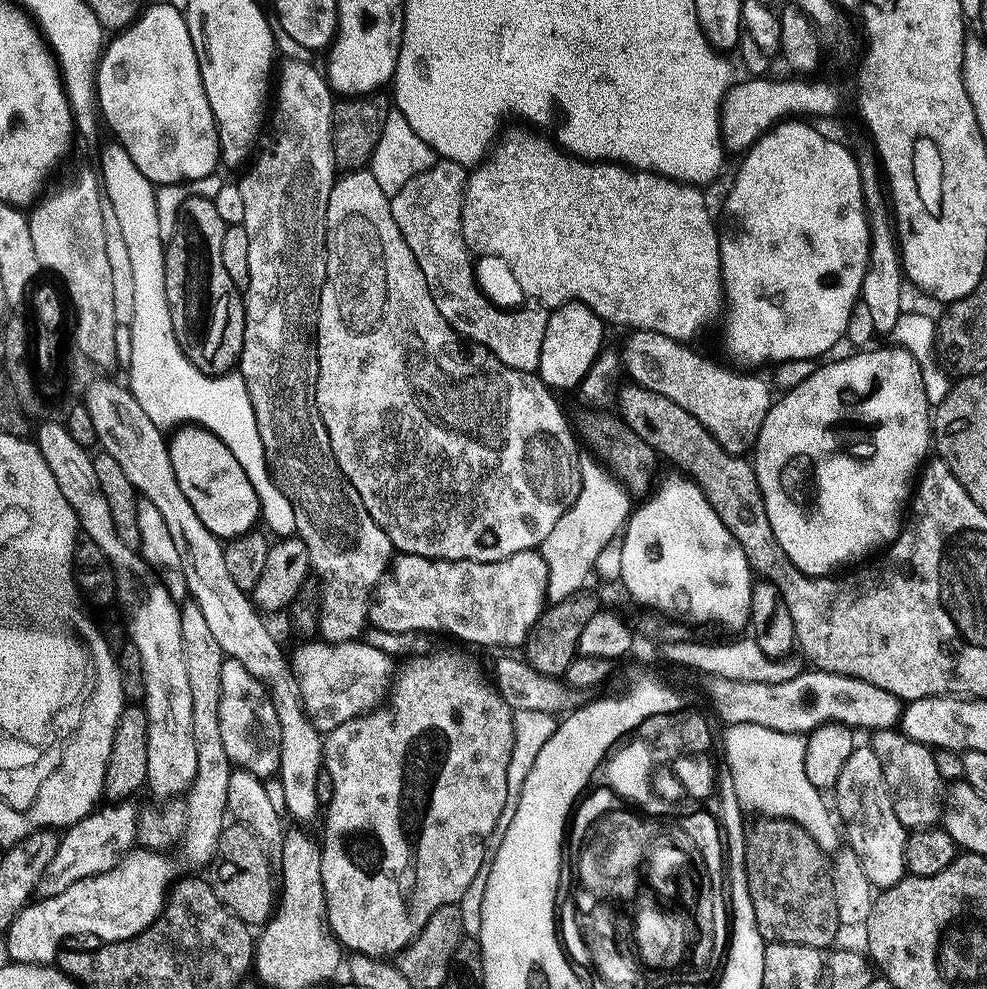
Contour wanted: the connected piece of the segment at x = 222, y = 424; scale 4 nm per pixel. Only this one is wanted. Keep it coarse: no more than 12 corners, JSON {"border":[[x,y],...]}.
{"border":[[168,300],[134,308],[127,383],[162,430],[195,426],[238,458],[263,527],[293,539],[239,374],[178,346]]}

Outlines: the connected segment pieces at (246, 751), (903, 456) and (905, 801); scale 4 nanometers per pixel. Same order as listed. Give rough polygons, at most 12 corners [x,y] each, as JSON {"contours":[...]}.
{"contours":[[[222,666],[222,742],[237,769],[275,777],[282,726],[263,681]],[[860,350],[773,403],[778,546],[828,578],[900,536],[934,444],[914,355]],[[900,730],[877,732],[882,780],[909,830],[944,819],[935,751]]]}

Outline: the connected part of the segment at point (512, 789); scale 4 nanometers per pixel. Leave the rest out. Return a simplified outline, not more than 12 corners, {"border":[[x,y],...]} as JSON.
{"border":[[544,711],[515,713],[505,809],[485,861],[460,902],[465,935],[478,938],[490,873],[518,814],[538,754],[559,728]]}

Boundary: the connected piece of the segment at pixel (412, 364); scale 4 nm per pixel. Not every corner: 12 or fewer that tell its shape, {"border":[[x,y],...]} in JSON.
{"border":[[371,170],[330,194],[316,405],[397,553],[543,549],[582,467],[467,352]]}

